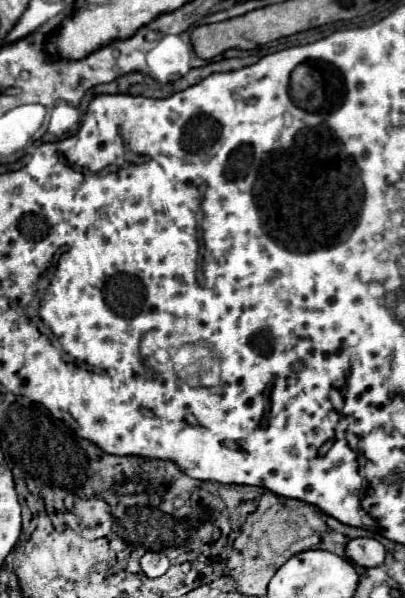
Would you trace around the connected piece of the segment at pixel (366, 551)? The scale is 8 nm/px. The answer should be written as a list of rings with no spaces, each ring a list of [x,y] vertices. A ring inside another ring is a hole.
[[[369,537],[351,539],[347,543],[345,553],[353,563],[361,567],[377,567],[385,559],[385,547],[377,539],[369,539]]]

